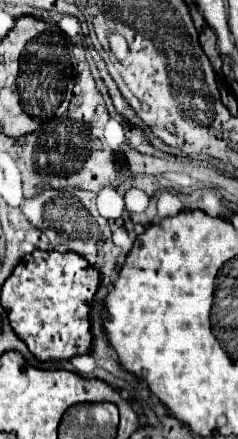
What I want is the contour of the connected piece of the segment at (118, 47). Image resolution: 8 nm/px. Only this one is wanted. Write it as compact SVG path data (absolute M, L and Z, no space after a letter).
M113 33L113 35L109 37L109 41L111 41L111 51L115 53L115 57L117 57L119 61L123 61L123 59L127 57L127 53L129 53L127 41L125 41L119 33Z

